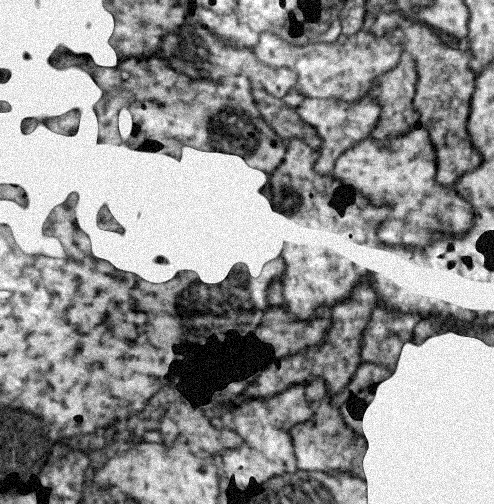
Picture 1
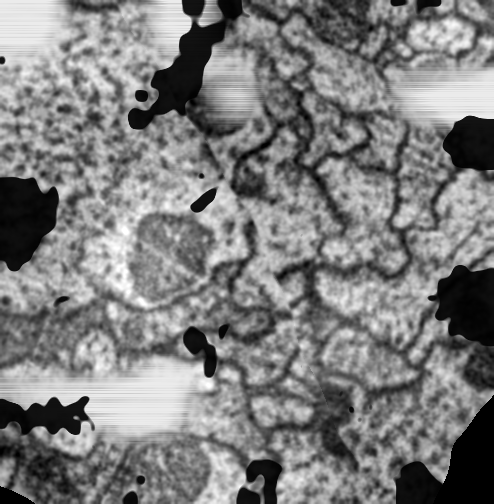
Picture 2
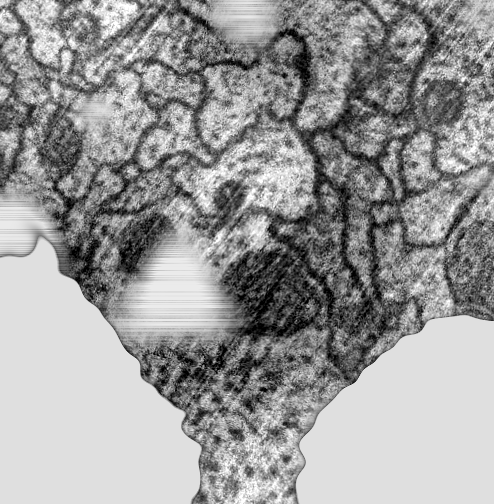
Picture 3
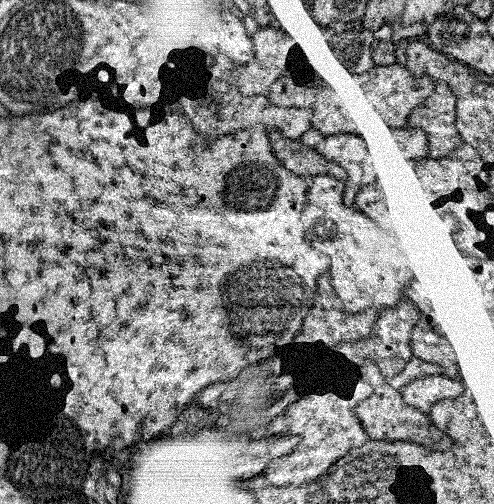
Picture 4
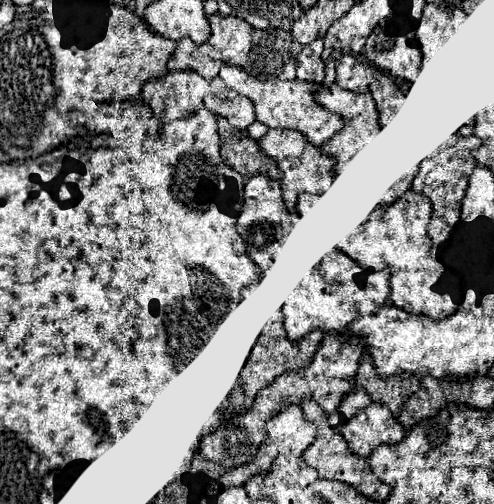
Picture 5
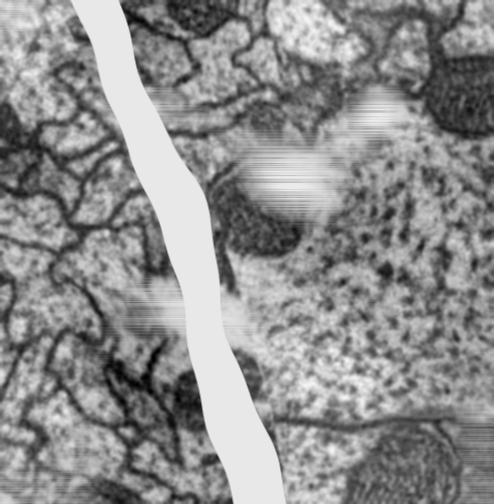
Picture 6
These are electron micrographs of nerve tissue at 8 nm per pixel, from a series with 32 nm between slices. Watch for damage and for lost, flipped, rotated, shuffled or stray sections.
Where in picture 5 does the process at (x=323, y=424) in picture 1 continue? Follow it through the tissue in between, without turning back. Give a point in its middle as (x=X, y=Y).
(x=330, y=456)

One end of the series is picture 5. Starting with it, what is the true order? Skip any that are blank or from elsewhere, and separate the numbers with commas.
5, 6, 4, 3, 1, 2

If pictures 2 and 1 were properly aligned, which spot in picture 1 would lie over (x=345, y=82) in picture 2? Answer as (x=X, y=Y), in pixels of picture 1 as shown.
(x=339, y=68)

